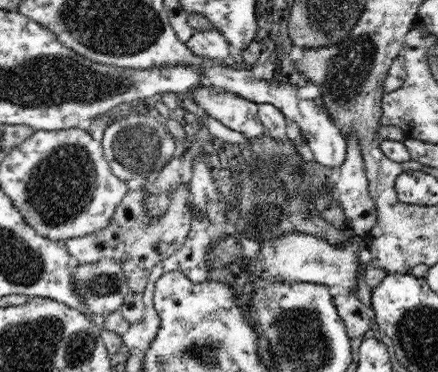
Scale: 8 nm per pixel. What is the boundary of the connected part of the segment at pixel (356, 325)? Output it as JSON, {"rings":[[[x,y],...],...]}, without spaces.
{"rings":[[[340,294],[333,297],[333,302],[340,318],[345,322],[345,327],[350,338],[362,336],[370,330],[372,314],[375,313],[364,302],[360,302],[355,295]]]}

